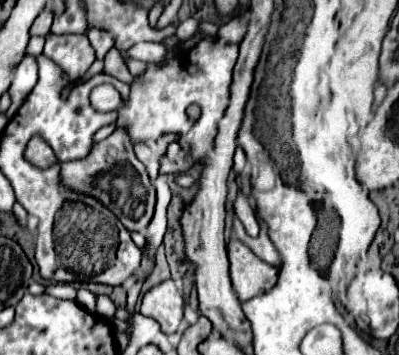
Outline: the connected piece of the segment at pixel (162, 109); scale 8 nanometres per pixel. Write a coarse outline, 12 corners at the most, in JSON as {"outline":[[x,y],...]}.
{"outline":[[198,31],[148,63],[118,107],[132,145],[178,133],[180,175],[214,149],[238,45]]}

